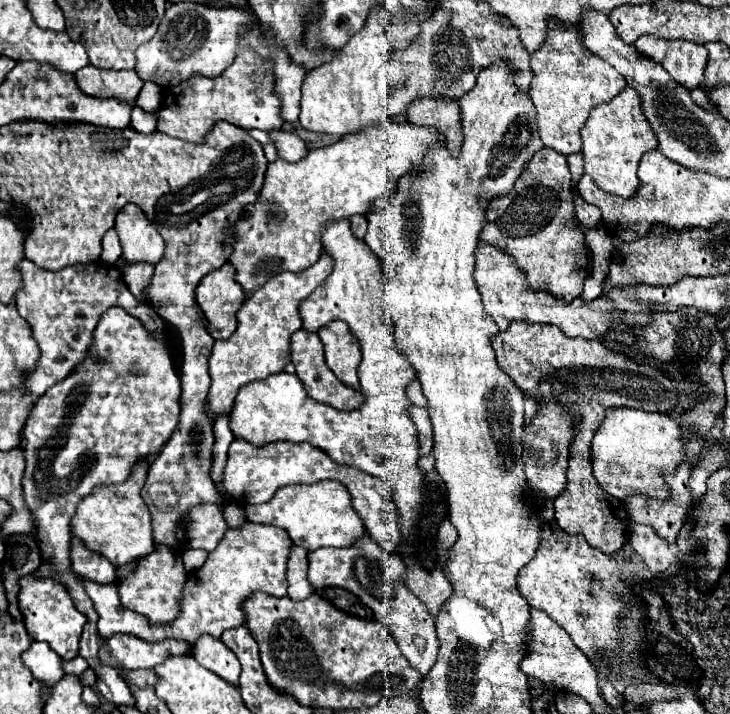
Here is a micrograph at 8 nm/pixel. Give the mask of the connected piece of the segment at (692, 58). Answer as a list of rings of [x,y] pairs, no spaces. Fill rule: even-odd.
[[[642,35],[634,47],[642,57],[662,65],[678,85],[694,89],[704,83],[704,69],[708,63],[708,49],[704,45],[686,39],[670,41],[654,35]]]

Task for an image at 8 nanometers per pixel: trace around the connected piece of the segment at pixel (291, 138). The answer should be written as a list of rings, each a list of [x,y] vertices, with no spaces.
[[[280,129],[280,131],[270,131],[270,135],[276,141],[278,157],[288,159],[290,163],[296,163],[296,159],[302,159],[308,153],[304,141],[294,133],[286,133]]]

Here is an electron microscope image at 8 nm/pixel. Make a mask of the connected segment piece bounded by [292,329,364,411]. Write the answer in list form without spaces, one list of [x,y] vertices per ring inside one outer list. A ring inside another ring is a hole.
[[[300,329],[292,335],[292,363],[296,367],[296,375],[298,379],[304,383],[304,389],[306,393],[318,401],[318,403],[324,403],[324,405],[332,405],[336,409],[342,409],[342,411],[348,411],[348,409],[354,409],[362,403],[364,395],[362,391],[354,391],[350,387],[346,387],[344,383],[340,383],[334,373],[326,367],[326,359],[324,359],[324,347],[322,347],[322,341],[318,339],[316,333],[312,331],[306,331],[306,329]]]

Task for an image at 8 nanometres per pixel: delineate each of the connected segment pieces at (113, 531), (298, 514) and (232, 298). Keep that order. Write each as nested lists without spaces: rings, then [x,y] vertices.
[[[140,459],[130,477],[118,485],[96,487],[90,495],[86,495],[70,521],[70,533],[84,543],[86,549],[104,555],[114,567],[122,567],[140,557],[146,557],[154,551],[152,527],[150,527],[150,511],[142,499],[142,487],[148,477],[148,463]]]
[[[318,481],[312,485],[290,485],[276,491],[264,505],[248,505],[246,519],[284,529],[294,545],[316,551],[320,547],[352,547],[356,539],[366,535],[366,527],[352,507],[348,489],[338,481]]]
[[[226,263],[208,273],[196,287],[194,297],[208,323],[208,333],[214,339],[228,339],[236,331],[236,313],[246,297],[234,281],[232,265]]]

